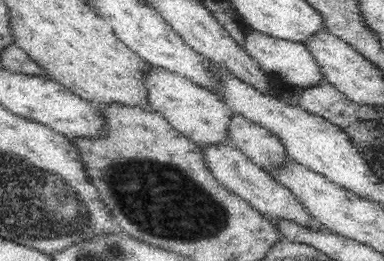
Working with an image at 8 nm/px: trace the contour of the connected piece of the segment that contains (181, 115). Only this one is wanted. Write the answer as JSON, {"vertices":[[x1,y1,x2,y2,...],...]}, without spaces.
{"vertices":[[151,67,142,78,142,83,145,85,148,100,150,100,146,108,166,118,177,132,198,145,226,141,228,122,233,112,217,94,164,68]]}

